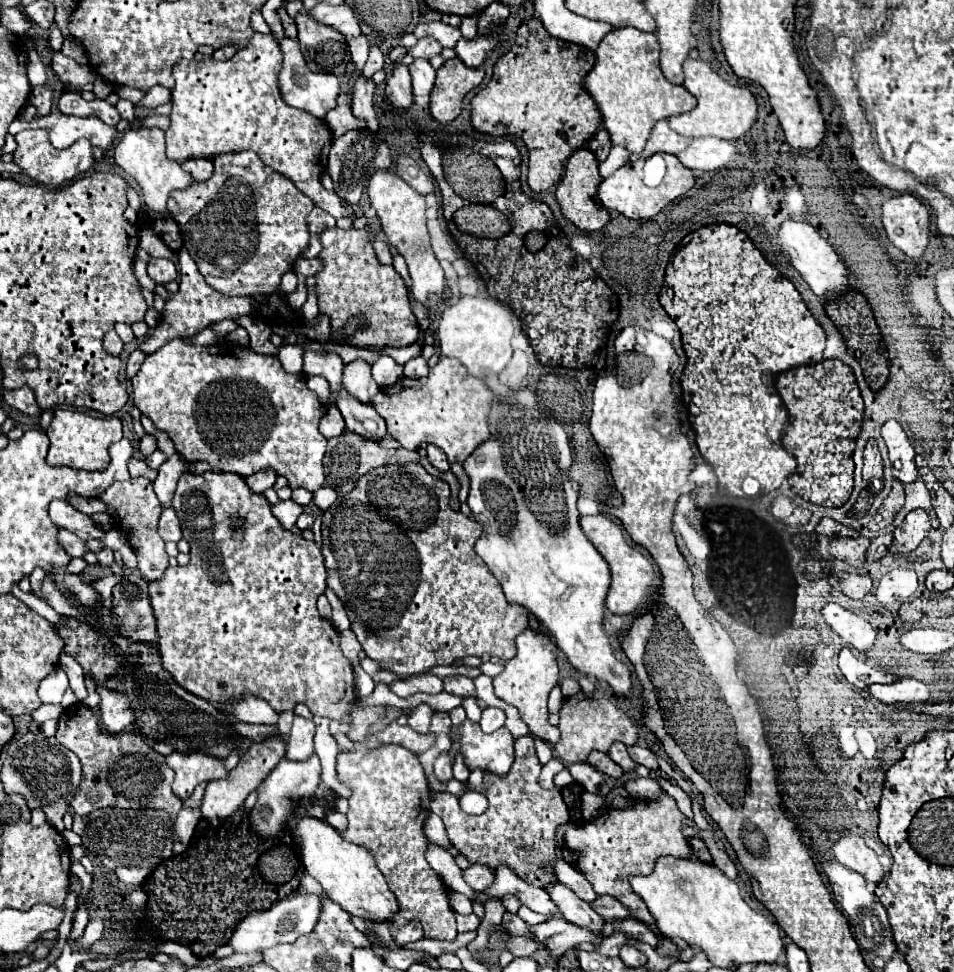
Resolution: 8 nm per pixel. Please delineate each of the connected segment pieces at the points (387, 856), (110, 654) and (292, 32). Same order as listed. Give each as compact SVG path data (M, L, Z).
M396 744L376 750L362 748L340 752L336 774L338 780L352 790L346 814L348 826L340 836L374 852L376 866L386 876L390 890L396 894L398 912L388 920L388 924L400 928L416 918L424 928L424 938L454 940L456 914L450 906L450 890L426 862L428 838L424 836L422 826L430 814L430 790L418 758Z
M104 576L90 582L100 594L100 612L88 612L86 608L80 608L76 600L70 600L70 604L76 606L82 614L86 614L92 622L66 618L66 624L56 624L56 632L66 644L64 652L82 666L84 676L92 676L96 680L96 686L106 686L126 696L130 708L134 708L136 728L150 742L166 742L180 754L188 754L190 750L192 752L202 750L208 756L220 760L228 758L234 750L244 754L246 738L238 734L234 738L230 736L230 732L236 732L232 714L226 714L212 702L206 702L200 696L194 696L192 692L180 688L176 680L172 680L170 672L164 670L158 648L152 650L148 642L128 640L126 636L120 634L112 616L112 588L122 578Z
M280 6L280 8L278 8L278 16L280 16L280 20L282 20L282 26L284 26L286 36L296 38L296 24L294 24L294 20L292 20L292 18L286 14L284 6Z

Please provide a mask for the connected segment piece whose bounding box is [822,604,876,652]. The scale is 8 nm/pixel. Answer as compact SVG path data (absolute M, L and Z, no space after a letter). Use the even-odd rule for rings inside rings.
M826 604L822 608L822 614L828 622L828 626L850 646L854 646L858 652L868 652L876 642L876 630L870 622L866 622L862 616L844 610L838 604Z

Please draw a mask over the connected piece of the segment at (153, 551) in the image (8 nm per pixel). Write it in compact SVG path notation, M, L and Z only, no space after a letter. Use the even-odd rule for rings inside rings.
M130 478L130 480L118 480L116 484L108 486L100 496L98 496L106 506L108 514L114 520L114 526L126 536L130 548L134 550L138 558L138 570L142 576L152 582L164 576L168 568L168 554L164 550L164 540L158 536L158 518L162 512L162 504L156 498L152 490L152 482L148 478Z

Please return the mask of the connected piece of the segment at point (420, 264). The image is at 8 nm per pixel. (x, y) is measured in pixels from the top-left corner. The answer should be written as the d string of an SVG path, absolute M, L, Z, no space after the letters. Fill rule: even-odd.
M378 170L374 172L374 176L368 182L368 196L370 196L370 204L376 210L378 218L380 218L380 226L382 232L386 234L388 242L404 256L408 270L410 270L410 278L412 278L412 296L414 302L424 306L426 316L432 316L432 306L428 306L428 300L432 294L442 296L444 292L444 272L432 252L430 246L430 236L426 230L426 216L424 216L424 196L420 192L416 192L412 186L408 186L400 176L396 176L390 170Z

